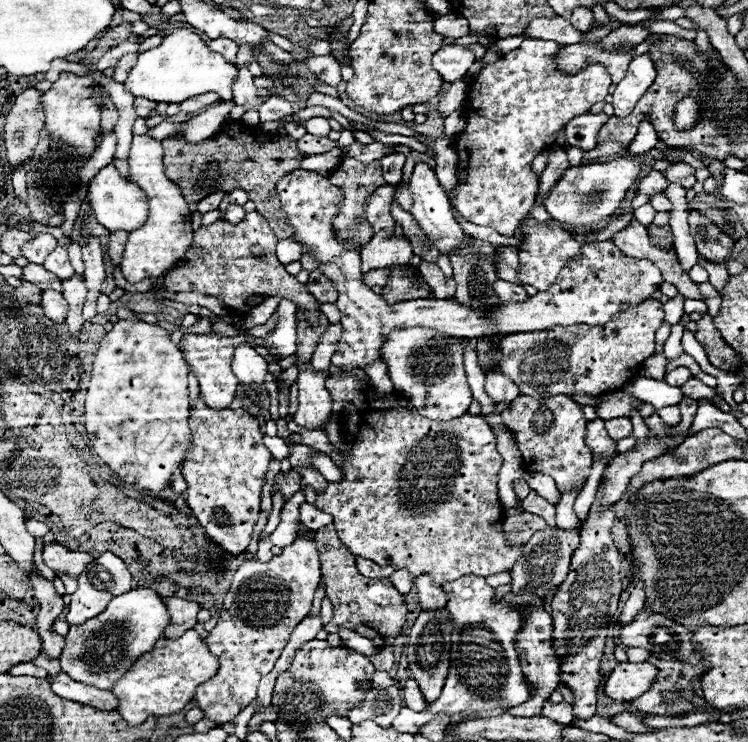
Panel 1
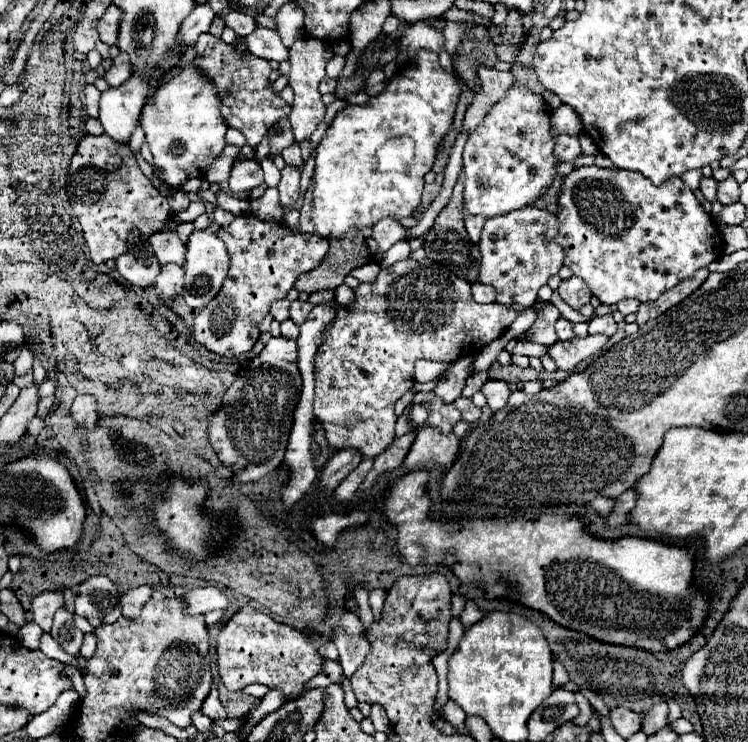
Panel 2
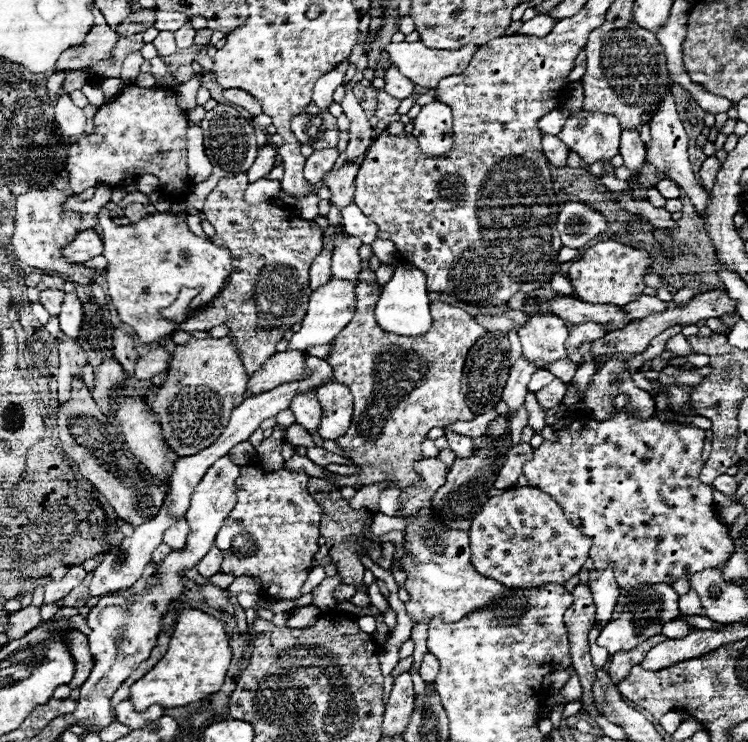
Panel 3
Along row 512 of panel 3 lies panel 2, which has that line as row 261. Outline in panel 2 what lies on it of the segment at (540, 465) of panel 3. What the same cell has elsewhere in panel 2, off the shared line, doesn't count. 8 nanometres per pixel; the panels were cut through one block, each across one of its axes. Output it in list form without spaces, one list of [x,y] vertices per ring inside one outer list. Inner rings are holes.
[[[582,166],[564,176],[558,208],[560,234],[556,240],[566,252],[564,264],[574,276],[584,278],[602,304],[612,306],[624,298],[636,298],[640,302],[656,300],[662,292],[674,288],[698,268],[708,266],[722,256],[722,238],[716,222],[680,178],[670,178],[670,182],[654,186],[638,172]]]

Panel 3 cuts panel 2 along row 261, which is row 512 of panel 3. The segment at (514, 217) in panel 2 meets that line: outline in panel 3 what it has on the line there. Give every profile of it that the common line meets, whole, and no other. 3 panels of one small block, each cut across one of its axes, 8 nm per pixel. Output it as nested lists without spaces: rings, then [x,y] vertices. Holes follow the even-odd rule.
[[[514,486],[500,496],[488,498],[482,512],[472,522],[470,548],[474,568],[486,578],[492,578],[508,588],[542,588],[546,584],[564,584],[576,576],[588,558],[590,540],[582,538],[580,530],[570,524],[550,494],[534,486]]]

